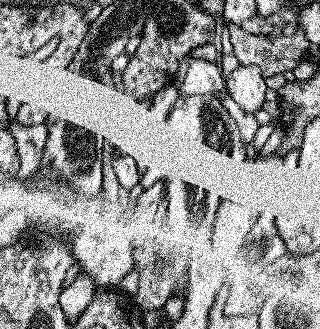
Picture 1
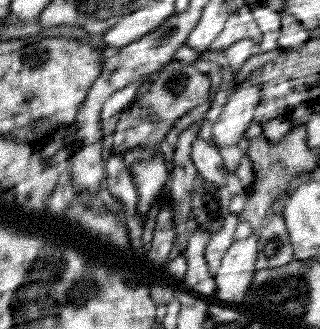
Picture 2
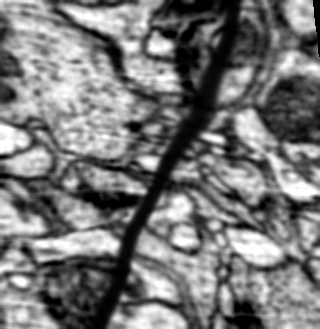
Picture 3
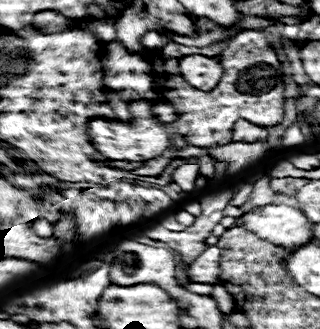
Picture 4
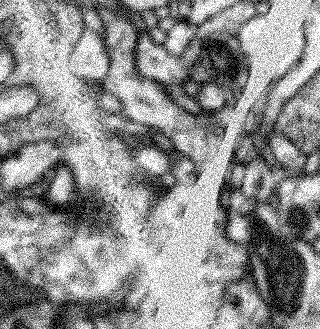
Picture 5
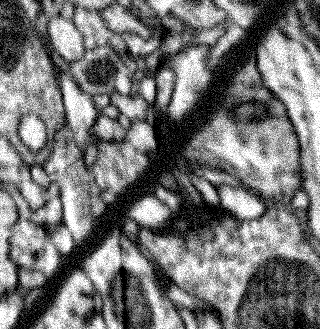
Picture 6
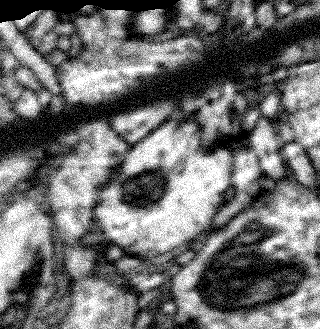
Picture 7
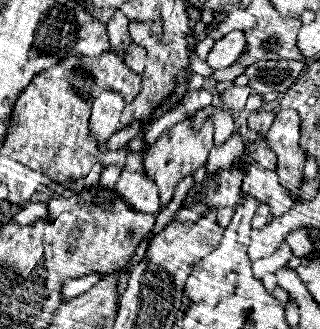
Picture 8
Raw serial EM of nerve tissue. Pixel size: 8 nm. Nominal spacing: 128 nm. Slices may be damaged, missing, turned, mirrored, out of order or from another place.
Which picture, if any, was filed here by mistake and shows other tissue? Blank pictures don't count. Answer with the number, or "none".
7

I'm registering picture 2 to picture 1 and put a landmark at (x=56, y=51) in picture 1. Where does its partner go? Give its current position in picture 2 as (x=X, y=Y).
(x=57, y=84)

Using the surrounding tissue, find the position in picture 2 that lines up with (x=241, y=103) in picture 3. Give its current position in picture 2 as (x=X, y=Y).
(x=108, y=40)

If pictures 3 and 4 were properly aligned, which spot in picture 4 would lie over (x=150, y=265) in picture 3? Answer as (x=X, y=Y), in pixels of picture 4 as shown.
(x=153, y=248)

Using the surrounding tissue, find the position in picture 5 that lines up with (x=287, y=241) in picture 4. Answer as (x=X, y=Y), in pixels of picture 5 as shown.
(x=293, y=57)

